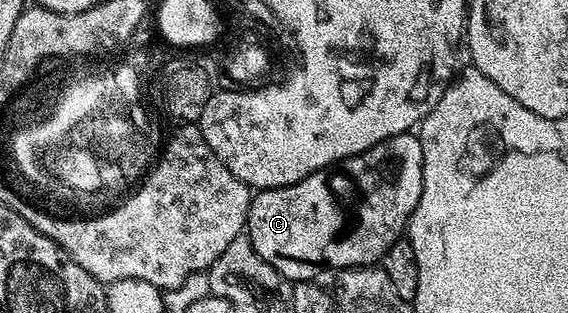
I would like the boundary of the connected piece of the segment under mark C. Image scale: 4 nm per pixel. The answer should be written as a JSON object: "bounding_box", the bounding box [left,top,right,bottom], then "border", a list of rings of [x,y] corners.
{"bounding_box":[247,133,423,284],"border":[[[413,133],[387,137],[387,141],[379,141],[363,153],[311,173],[295,185],[258,190],[249,200],[247,234],[255,253],[294,284],[310,279],[318,269],[377,265],[393,242],[406,234],[422,189],[423,145],[420,138]]]}

